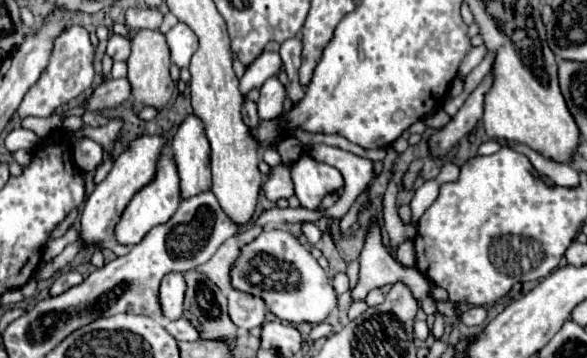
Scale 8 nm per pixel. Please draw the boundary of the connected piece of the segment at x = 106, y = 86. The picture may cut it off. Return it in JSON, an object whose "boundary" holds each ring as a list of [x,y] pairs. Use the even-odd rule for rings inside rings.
{"boundary":[[[109,79],[101,83],[87,99],[87,109],[113,109],[131,97],[129,79]]]}

